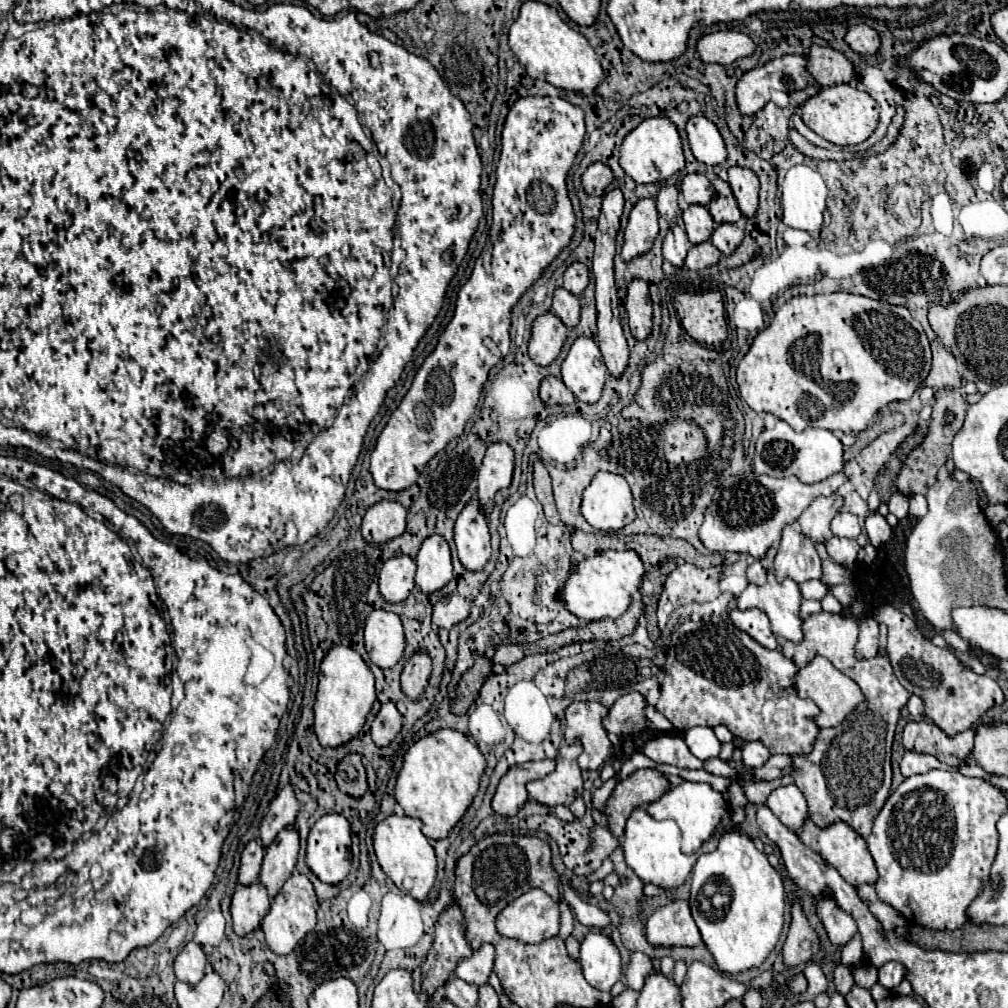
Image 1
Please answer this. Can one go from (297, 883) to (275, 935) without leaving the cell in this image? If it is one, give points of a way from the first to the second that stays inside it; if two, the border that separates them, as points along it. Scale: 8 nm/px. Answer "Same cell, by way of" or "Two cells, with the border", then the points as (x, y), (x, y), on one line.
Same cell, by way of (286, 908)

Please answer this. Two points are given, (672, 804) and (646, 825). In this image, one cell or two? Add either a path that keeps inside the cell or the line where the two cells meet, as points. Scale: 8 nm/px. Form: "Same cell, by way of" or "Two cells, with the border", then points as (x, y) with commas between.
Two cells, with the border (646, 807), (650, 816), (653, 816), (656, 820), (675, 820), (681, 830), (681, 851), (687, 855), (696, 855)

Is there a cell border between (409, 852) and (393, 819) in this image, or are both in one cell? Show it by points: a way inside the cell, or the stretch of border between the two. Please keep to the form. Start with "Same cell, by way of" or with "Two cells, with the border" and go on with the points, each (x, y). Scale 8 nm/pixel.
Same cell, by way of (398, 836)

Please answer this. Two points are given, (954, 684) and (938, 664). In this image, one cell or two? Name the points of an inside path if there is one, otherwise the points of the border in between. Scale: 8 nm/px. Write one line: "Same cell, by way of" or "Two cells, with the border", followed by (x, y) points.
Same cell, by way of (946, 673)

